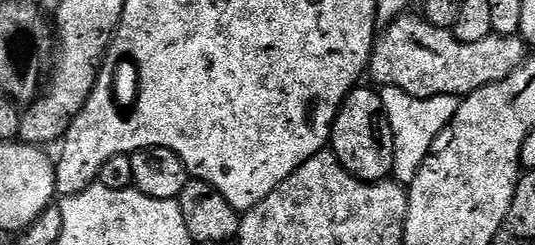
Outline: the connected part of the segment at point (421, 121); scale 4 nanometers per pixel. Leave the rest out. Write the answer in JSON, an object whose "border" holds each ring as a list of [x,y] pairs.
{"border":[[[383,87],[380,94],[394,138],[393,178],[403,185],[409,185],[418,176],[422,163],[435,150],[434,142],[441,135],[443,138],[444,132],[453,123],[460,99],[456,95],[437,95],[421,99],[395,87]]]}

